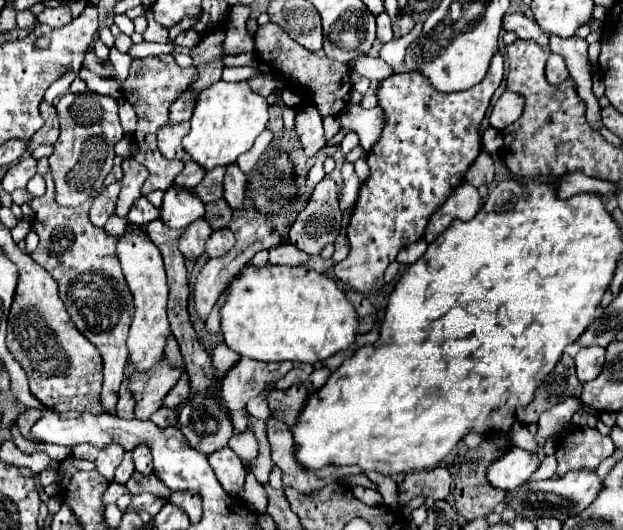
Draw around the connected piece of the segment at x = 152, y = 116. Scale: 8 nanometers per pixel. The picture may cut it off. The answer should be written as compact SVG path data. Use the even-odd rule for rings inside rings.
M148 56L142 60L132 60L128 78L122 82L122 92L124 98L134 106L136 114L138 114L138 126L134 132L134 142L138 144L138 150L134 152L134 160L140 162L142 166L148 168L150 176L142 186L142 192L148 194L152 190L166 190L174 184L174 178L178 176L178 172L184 168L182 160L168 160L160 154L158 144L156 144L156 132L168 124L168 108L170 104L188 88L188 84L194 82L196 70L192 66L182 68L176 62L162 62L158 56Z

